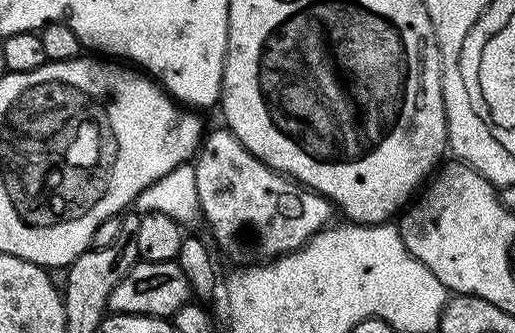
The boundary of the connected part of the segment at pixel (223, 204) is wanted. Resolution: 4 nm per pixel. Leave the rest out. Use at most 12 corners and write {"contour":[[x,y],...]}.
{"contour":[[230,129],[194,158],[214,244],[250,267],[303,248],[333,206]]}

